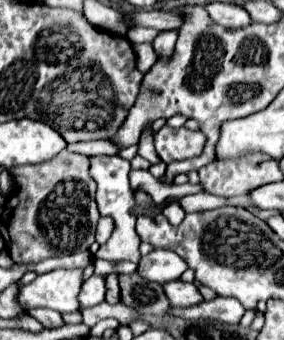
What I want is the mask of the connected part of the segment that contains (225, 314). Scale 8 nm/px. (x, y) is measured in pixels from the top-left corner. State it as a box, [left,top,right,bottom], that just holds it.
[170,298,244,324]

